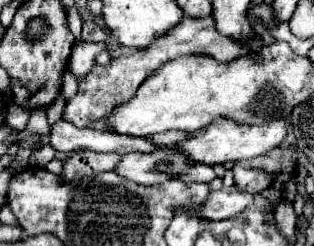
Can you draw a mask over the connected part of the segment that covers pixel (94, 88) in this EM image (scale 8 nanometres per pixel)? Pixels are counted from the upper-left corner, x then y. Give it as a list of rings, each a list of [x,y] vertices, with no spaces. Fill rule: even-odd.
[[[211,16],[201,18],[201,20],[183,18],[175,28],[171,28],[165,34],[161,34],[159,38],[155,38],[147,48],[137,50],[137,52],[127,54],[127,56],[111,58],[111,62],[107,66],[95,64],[89,70],[89,74],[79,80],[77,94],[71,100],[67,100],[63,120],[75,124],[77,128],[87,128],[91,122],[101,120],[105,116],[105,112],[109,112],[109,106],[121,104],[121,100],[129,100],[129,96],[133,96],[133,90],[137,90],[137,86],[141,86],[141,82],[149,74],[153,74],[161,64],[165,64],[167,60],[195,54],[195,56],[209,56],[209,58],[219,60],[219,62],[231,62],[239,56],[245,56],[245,52],[247,52],[245,46],[241,46],[233,40],[227,40],[227,36],[221,36],[213,28]]]

